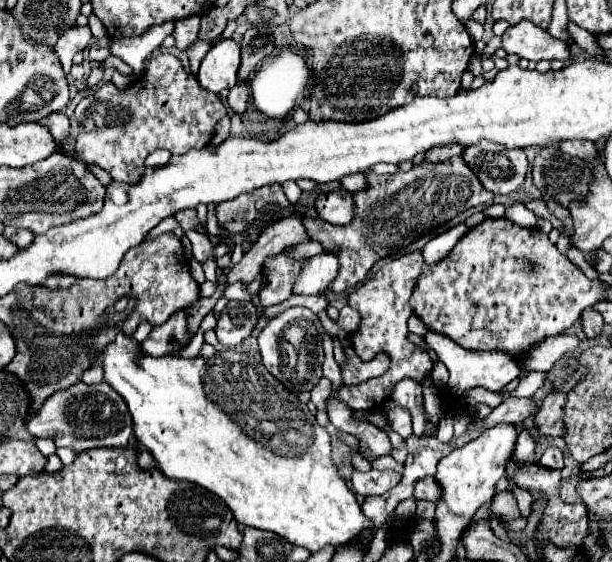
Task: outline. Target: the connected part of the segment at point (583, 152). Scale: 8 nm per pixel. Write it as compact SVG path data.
M580 139L564 141L564 143L560 143L560 149L564 153L568 153L572 157L580 157L584 161L596 157L596 143L588 143L588 141L580 141Z

